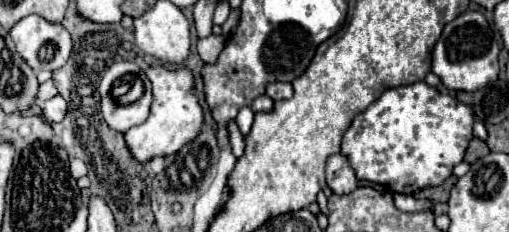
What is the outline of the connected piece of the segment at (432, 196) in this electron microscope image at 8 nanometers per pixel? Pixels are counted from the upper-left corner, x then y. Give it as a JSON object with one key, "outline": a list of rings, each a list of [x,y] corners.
{"outline":[[[452,175],[452,177],[448,177],[442,185],[426,187],[426,189],[418,191],[414,197],[418,197],[418,199],[430,199],[432,203],[446,203],[448,197],[450,197],[450,189],[454,187],[454,183],[456,183],[456,177]]]}

